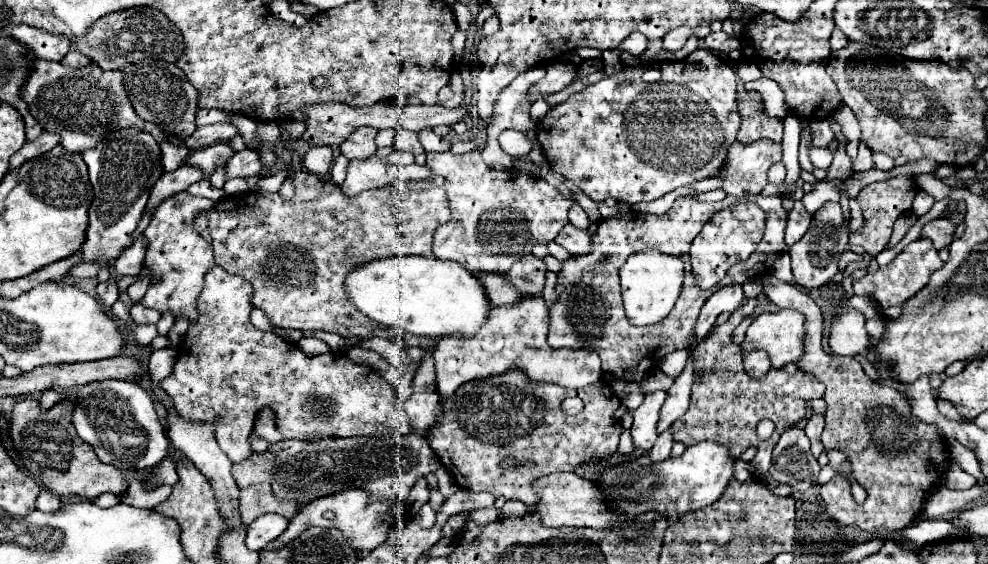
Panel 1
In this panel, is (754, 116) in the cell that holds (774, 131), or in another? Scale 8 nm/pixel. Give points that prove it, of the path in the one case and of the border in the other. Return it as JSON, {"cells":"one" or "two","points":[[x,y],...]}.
{"cells":"one","points":[[765,123]]}

